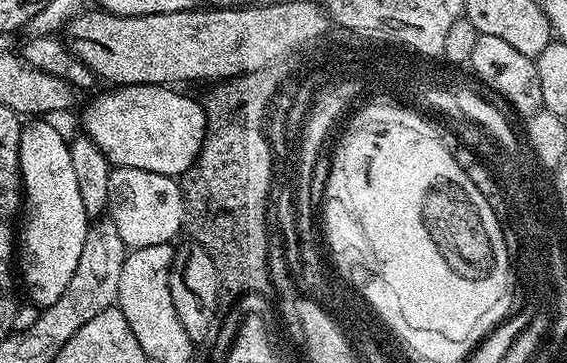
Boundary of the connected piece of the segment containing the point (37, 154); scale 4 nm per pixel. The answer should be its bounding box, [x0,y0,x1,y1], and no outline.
[17,121,89,309]

